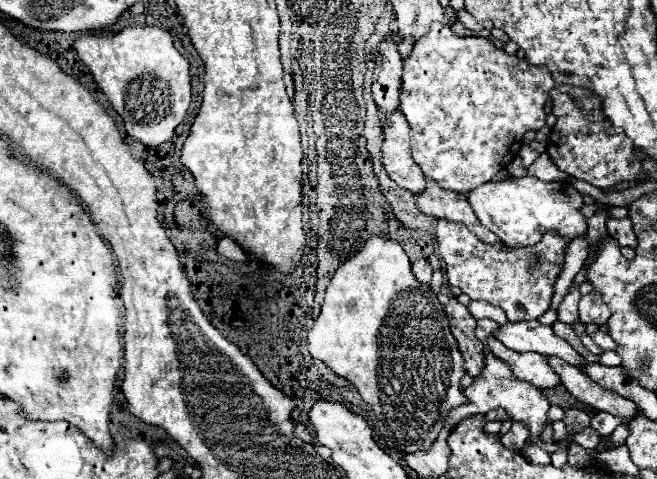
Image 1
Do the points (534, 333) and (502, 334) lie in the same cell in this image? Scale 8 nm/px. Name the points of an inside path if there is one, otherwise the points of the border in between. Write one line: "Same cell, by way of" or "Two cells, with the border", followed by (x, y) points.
Same cell, by way of (524, 335)

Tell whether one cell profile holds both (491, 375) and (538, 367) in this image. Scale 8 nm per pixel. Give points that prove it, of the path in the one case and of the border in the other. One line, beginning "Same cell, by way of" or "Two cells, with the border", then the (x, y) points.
Two cells, with the border (486, 349), (490, 349), (492, 354), (500, 357), (500, 360), (507, 362), (518, 380), (529, 382), (540, 389)

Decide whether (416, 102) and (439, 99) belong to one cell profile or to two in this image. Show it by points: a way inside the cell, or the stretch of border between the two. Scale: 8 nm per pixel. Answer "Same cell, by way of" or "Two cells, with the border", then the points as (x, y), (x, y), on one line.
Same cell, by way of (417, 103)

